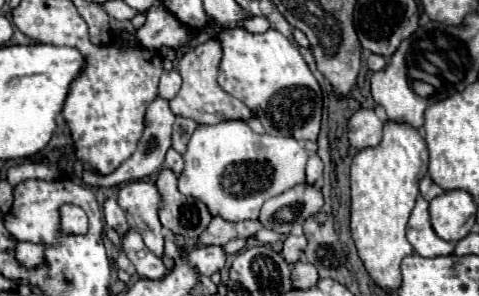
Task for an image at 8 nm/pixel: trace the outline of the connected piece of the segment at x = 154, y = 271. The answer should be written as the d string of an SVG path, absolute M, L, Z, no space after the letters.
M129 231L123 237L123 249L141 277L161 279L167 273L163 261L145 247L145 243L137 231Z

